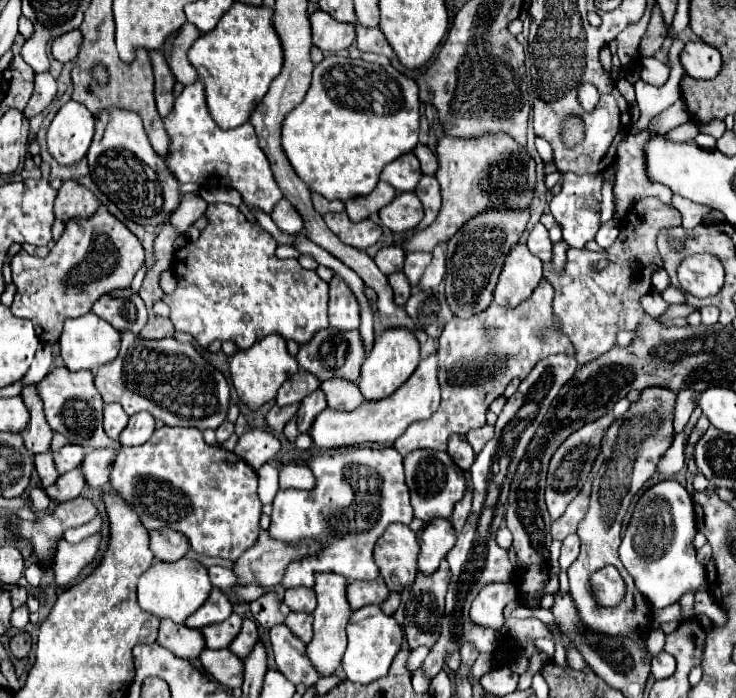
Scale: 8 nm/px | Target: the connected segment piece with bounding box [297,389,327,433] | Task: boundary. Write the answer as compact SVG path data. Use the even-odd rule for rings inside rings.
M321 389L313 391L313 395L307 395L303 401L301 401L301 407L297 411L297 427L299 427L299 433L309 433L315 417L327 407L325 403L325 395Z

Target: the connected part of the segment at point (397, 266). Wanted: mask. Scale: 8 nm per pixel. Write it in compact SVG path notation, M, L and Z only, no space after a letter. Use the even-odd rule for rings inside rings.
M389 245L383 247L377 255L375 255L375 263L381 269L383 275L391 275L403 269L403 259L405 259L405 251L399 245Z

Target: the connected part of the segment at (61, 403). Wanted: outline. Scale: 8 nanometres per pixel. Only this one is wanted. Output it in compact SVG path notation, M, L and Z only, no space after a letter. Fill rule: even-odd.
M65 367L53 369L41 383L37 391L45 403L45 415L49 415L49 427L69 439L69 443L81 445L85 449L97 447L119 447L117 441L109 439L103 431L103 399L93 385L91 371L71 373Z

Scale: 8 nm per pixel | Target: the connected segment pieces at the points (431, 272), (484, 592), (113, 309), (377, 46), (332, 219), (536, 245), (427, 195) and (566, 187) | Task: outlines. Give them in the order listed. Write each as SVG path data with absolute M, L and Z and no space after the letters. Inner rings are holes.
M439 243L435 249L433 249L433 261L431 265L427 267L423 279L421 279L421 289L433 289L441 283L445 275L445 251L443 251L443 243Z
M489 583L485 585L471 605L471 619L483 627L501 629L503 609L517 599L517 587L513 583Z
M103 295L95 301L91 309L97 317L111 323L117 331L131 331L139 333L147 323L147 309L139 295L131 295L129 299L115 299L109 295Z
M357 25L357 49L359 51L371 51L371 53L379 53L385 55L389 59L395 57L391 45L387 43L387 39L383 37L383 33L375 27L375 29L367 29Z
M327 213L323 215L327 227L345 243L351 245L355 249L367 249L371 245L375 245L381 237L381 225L373 223L371 219L353 223L351 219L347 219L347 213Z
M537 223L529 235L527 247L533 251L533 255L537 255L543 263L551 263L551 255L553 255L553 243L549 239L549 233L545 229L543 223Z
M423 175L423 179L417 183L415 193L425 207L425 217L423 217L423 221L419 223L417 229L425 229L435 221L435 217L439 213L439 207L441 207L441 195L439 195L437 179L431 177L431 175Z
M561 173L561 191L551 199L551 213L555 221L563 229L563 239L569 247L585 247L585 243L595 239L595 233L601 227L601 173L593 175L575 175L575 173Z

